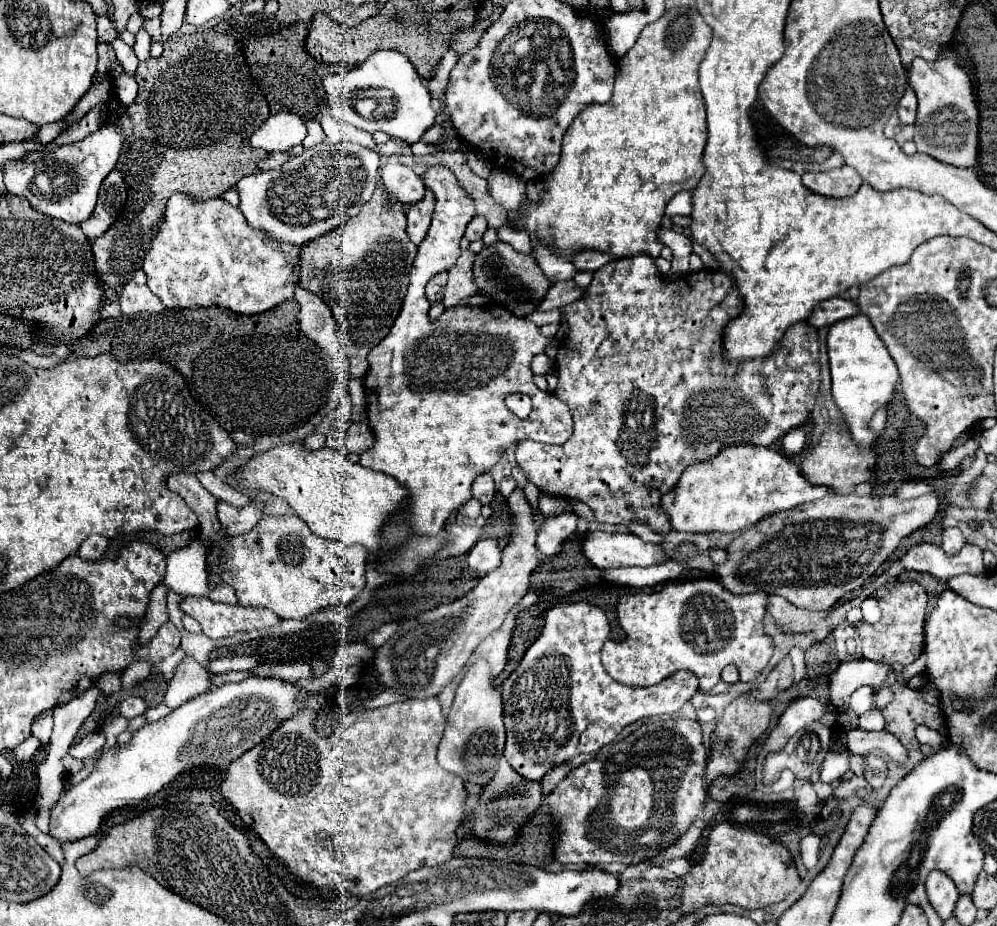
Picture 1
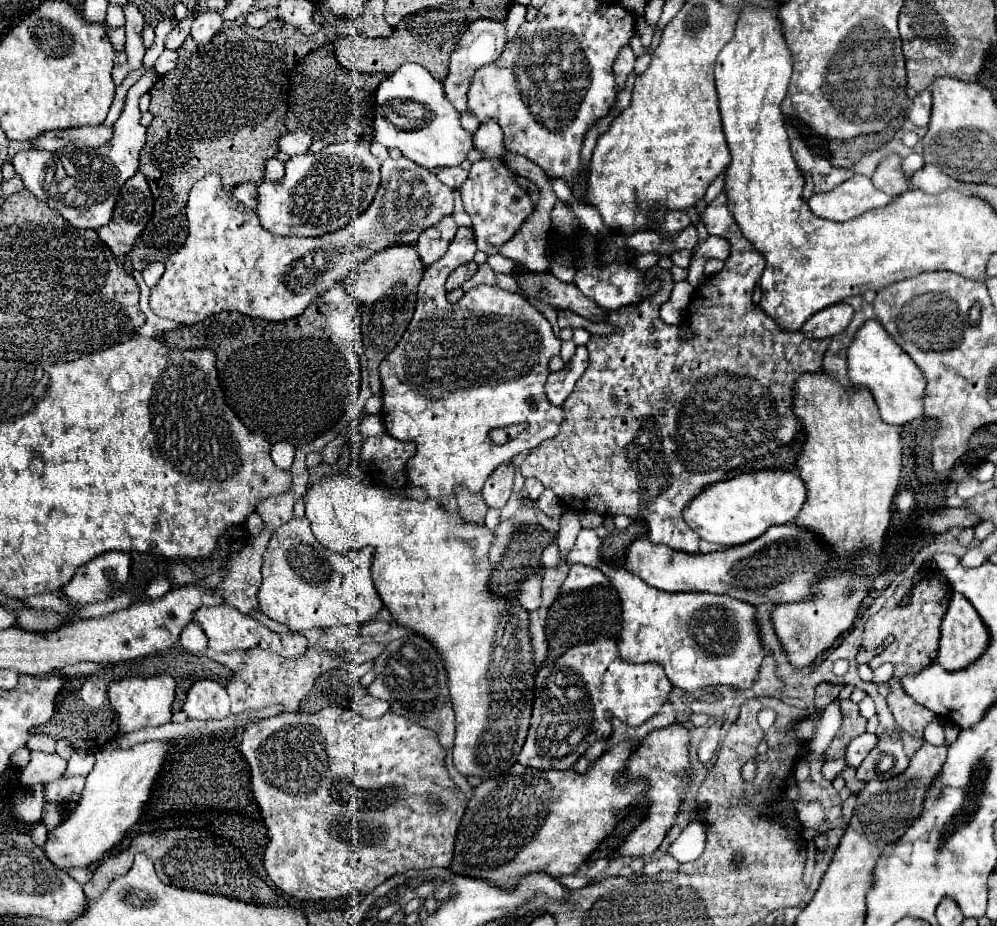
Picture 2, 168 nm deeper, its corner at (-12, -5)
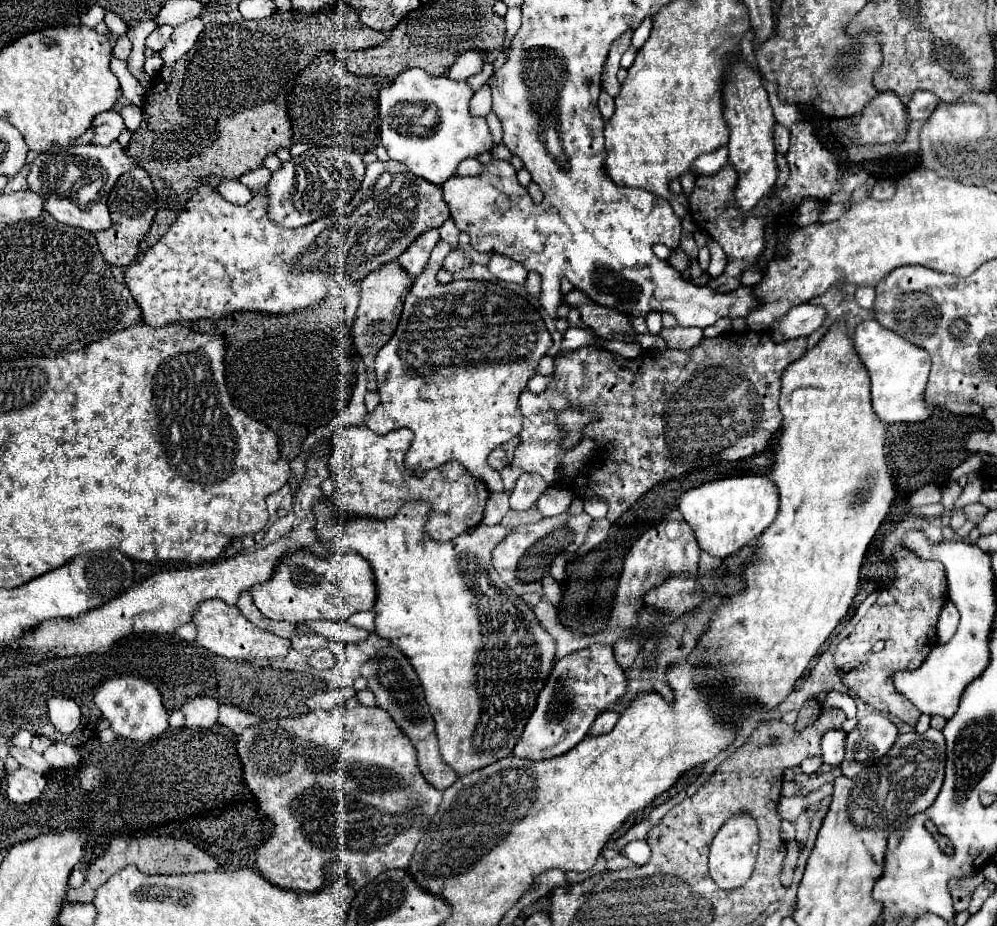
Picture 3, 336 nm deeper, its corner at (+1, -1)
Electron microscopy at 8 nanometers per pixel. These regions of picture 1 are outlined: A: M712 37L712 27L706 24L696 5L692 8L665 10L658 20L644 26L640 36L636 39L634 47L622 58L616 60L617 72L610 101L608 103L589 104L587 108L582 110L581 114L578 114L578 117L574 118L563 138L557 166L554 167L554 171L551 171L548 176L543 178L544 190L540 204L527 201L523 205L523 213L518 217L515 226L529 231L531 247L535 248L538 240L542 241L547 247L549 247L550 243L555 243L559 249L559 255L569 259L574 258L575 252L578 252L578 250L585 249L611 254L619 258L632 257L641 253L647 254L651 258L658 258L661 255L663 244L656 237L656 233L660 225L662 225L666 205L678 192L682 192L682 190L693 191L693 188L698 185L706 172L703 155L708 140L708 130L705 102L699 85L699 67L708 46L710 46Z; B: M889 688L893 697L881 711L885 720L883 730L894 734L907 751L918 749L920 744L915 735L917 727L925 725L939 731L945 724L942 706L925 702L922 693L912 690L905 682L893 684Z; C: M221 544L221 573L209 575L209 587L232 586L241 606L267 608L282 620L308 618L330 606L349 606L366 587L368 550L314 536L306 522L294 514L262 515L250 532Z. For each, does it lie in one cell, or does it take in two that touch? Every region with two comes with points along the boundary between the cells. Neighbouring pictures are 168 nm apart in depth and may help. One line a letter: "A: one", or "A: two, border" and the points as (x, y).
A: one
B: one
C: one

